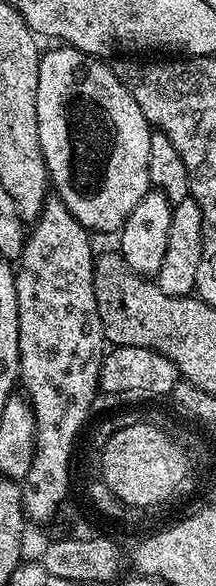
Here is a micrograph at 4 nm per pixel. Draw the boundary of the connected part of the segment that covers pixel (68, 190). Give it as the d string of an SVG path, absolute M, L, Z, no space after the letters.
M67 45L53 47L56 47L53 51L45 50L41 54L40 64L38 65L38 141L42 145L42 153L48 166L48 177L51 186L54 188L55 194L60 196L69 213L81 225L88 228L89 232L119 232L120 228L124 226L126 217L130 217L130 213L134 213L134 209L140 204L142 197L146 197L146 193L150 189L148 166L150 165L150 137L152 136L153 128L148 126L142 109L138 109L138 101L134 101L134 97L126 89L126 85L122 85L122 81L116 76L115 70L109 64L108 67L104 64L107 62L103 58L82 53L77 47Z

